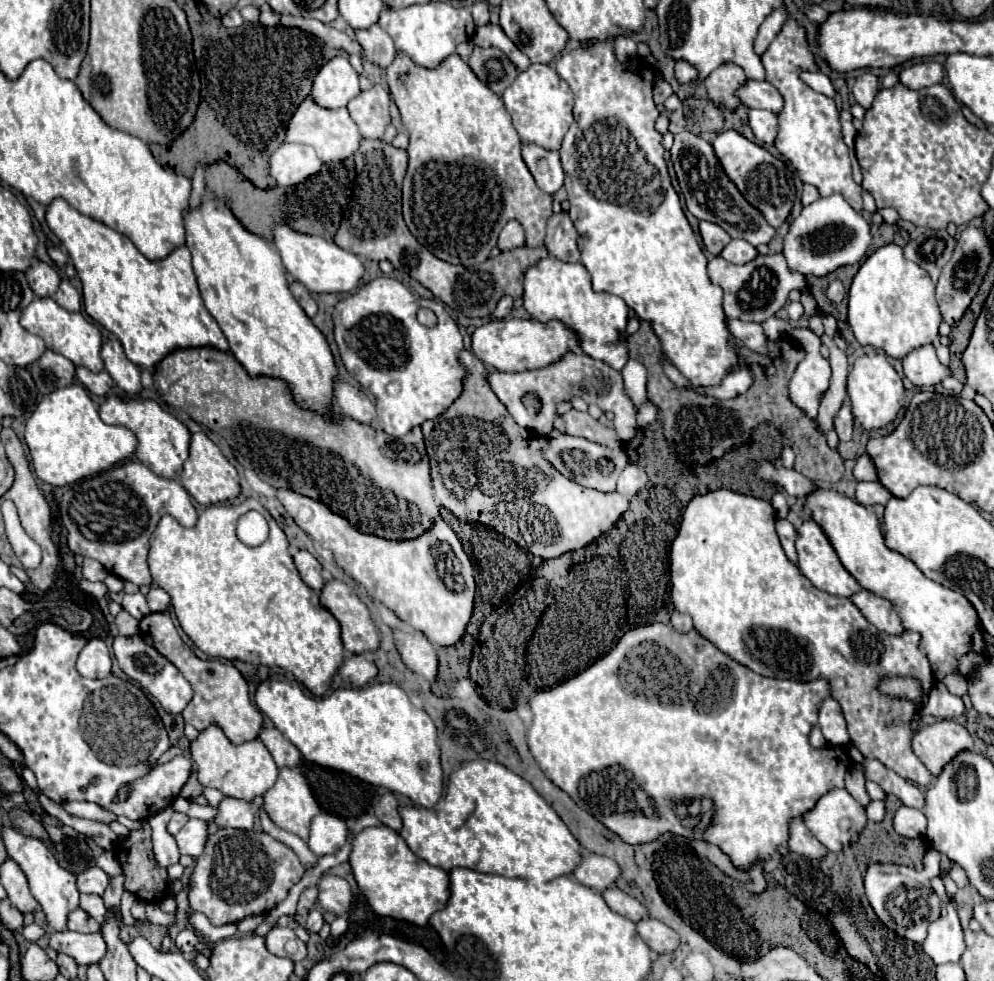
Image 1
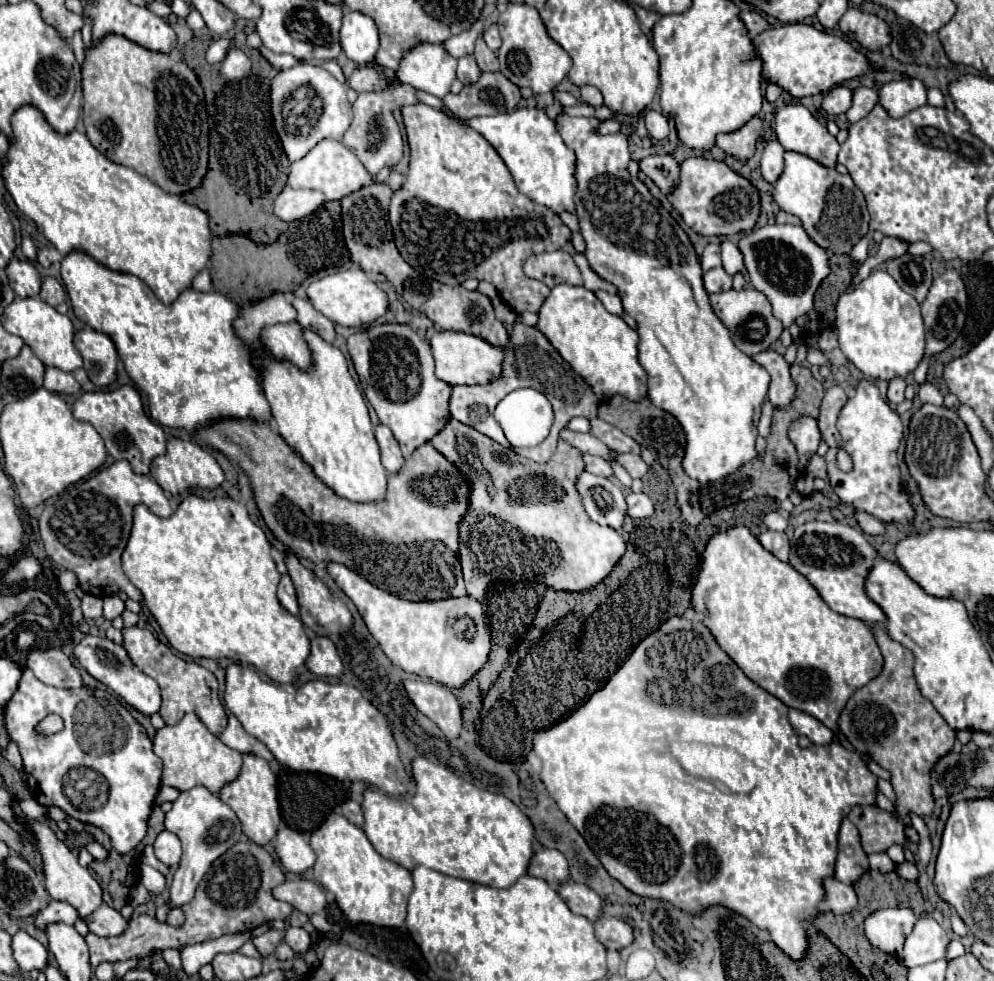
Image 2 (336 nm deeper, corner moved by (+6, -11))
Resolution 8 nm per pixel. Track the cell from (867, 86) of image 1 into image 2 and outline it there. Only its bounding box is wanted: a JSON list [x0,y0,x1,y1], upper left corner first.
[822,87,852,115]

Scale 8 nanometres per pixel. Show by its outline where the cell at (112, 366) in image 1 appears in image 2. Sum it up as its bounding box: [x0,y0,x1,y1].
[74,327,118,387]

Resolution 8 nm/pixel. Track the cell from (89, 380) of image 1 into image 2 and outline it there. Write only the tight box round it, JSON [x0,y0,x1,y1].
[44,367,80,395]

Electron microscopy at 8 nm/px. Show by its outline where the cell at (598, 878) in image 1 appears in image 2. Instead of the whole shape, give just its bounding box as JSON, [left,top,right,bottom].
[528,843,570,889]

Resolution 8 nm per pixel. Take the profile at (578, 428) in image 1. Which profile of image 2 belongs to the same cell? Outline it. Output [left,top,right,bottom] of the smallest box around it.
[584,455,612,477]

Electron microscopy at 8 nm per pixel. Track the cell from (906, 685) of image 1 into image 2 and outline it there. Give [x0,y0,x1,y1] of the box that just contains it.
[838,629,956,855]

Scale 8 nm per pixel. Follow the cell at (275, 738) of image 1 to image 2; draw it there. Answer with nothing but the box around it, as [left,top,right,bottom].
[218,713,254,753]

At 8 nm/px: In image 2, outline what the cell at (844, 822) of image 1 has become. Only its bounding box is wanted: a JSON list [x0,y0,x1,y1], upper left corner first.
[836,819,868,885]

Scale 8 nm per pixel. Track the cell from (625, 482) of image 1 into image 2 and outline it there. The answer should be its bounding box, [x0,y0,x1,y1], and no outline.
[626,493,654,519]

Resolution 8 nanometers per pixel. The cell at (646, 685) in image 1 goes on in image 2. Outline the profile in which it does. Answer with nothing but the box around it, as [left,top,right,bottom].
[534,617,878,961]

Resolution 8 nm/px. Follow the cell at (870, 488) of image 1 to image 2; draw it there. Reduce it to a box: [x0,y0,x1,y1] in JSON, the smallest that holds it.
[790,521,886,625]

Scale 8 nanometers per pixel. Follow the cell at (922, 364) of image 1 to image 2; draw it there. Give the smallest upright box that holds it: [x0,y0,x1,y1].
[888,377,906,403]

